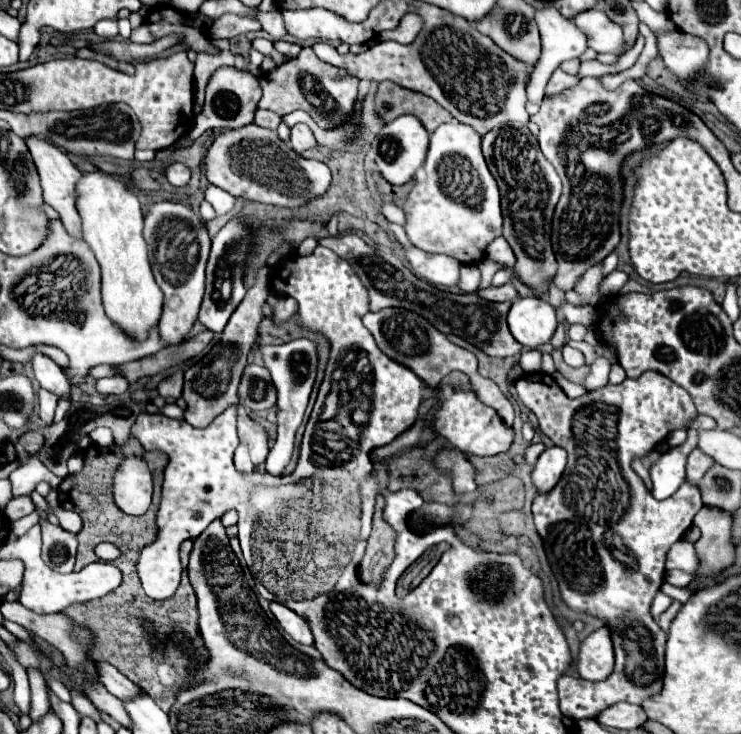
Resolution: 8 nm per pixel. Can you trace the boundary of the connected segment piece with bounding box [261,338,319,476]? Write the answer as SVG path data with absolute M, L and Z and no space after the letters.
M297 338L287 344L279 346L261 346L263 352L263 362L265 368L271 372L273 384L277 386L277 440L265 460L265 470L273 476L279 476L283 468L289 464L291 454L293 454L293 444L295 444L295 432L303 420L311 388L315 384L315 374L317 374L317 342L311 338Z

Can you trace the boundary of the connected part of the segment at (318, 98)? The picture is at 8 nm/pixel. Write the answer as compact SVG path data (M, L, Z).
M307 46L301 48L297 58L291 58L285 64L281 64L277 70L261 76L263 98L259 102L259 108L271 110L279 116L285 116L295 110L305 110L307 114L311 114L311 118L317 122L319 128L331 130L349 122L357 102L357 86L359 86L357 76L349 74L345 68L321 62L315 56L313 48Z

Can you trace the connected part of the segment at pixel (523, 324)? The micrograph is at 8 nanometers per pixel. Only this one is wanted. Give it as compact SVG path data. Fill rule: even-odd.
M517 298L511 304L507 314L507 324L511 328L513 338L529 348L539 348L547 344L557 328L555 308L541 298Z

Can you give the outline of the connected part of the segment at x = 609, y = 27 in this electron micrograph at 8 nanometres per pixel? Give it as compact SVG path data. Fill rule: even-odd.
M585 10L573 18L573 22L587 34L589 48L599 54L615 54L621 56L627 52L627 44L623 40L623 28L607 18L601 10Z

